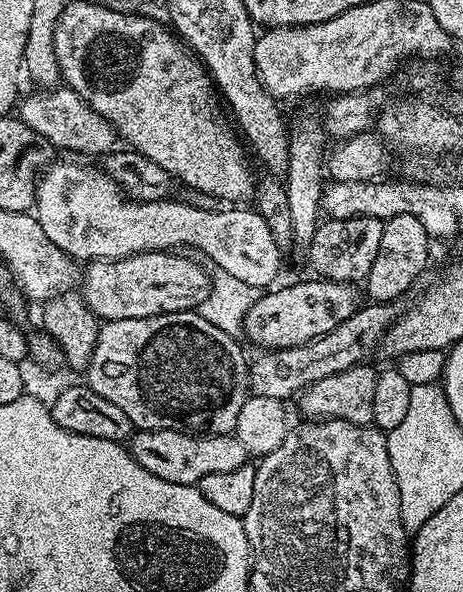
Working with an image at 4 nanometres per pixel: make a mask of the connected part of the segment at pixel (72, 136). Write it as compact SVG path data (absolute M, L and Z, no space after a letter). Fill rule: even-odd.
M52 87L36 91L36 93L28 96L24 101L22 99L19 102L18 118L41 140L46 139L60 149L86 155L99 155L99 157L102 157L113 152L113 149L117 146L115 143L118 143L116 132L112 130L111 125L100 114L94 113L76 93L65 87Z

